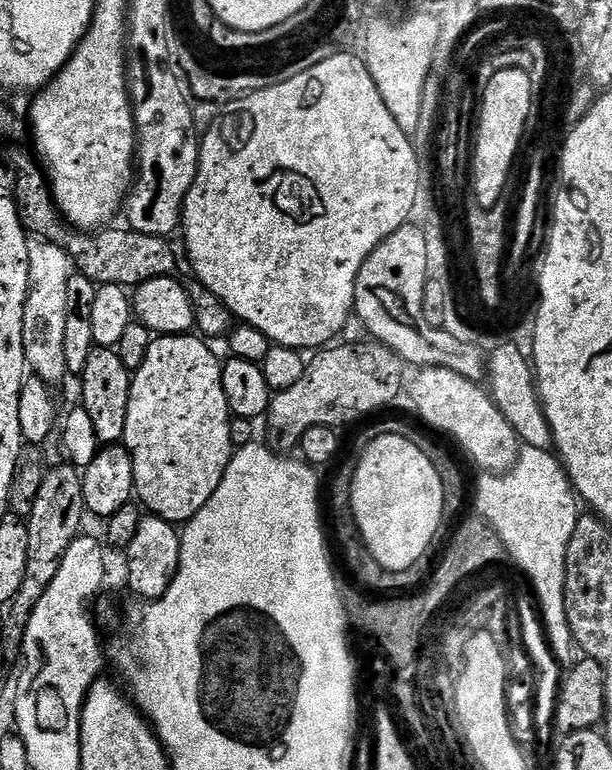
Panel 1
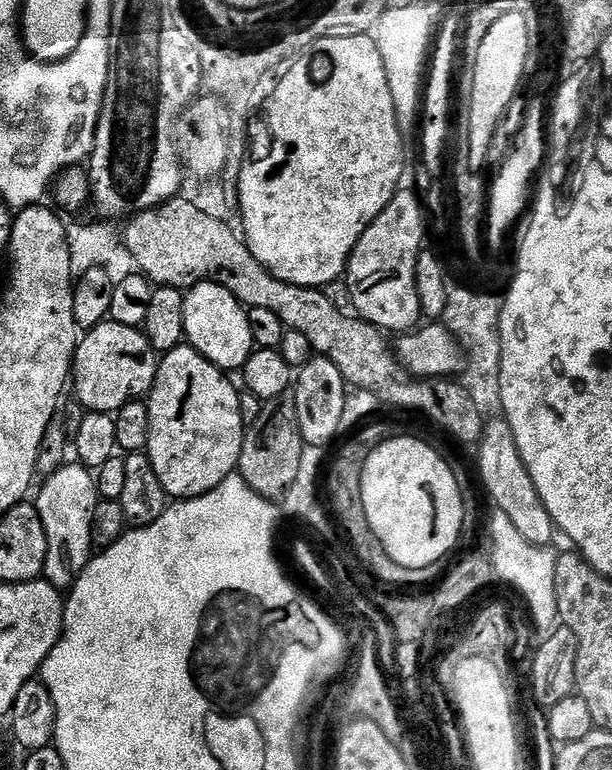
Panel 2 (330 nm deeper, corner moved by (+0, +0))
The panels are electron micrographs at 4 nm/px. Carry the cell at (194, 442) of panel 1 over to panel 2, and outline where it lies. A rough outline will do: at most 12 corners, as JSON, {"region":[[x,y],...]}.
{"region":[[191,346],[159,357],[146,455],[165,497],[237,471],[240,392]]}

